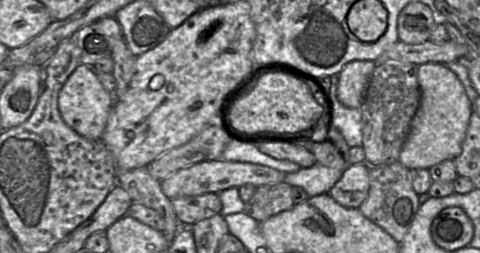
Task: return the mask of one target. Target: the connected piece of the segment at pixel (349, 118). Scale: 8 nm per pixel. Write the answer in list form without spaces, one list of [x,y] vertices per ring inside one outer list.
[[[338,74],[330,77],[329,94],[334,101],[333,126],[341,133],[350,148],[362,146],[362,115],[360,108],[348,108],[337,98]]]

